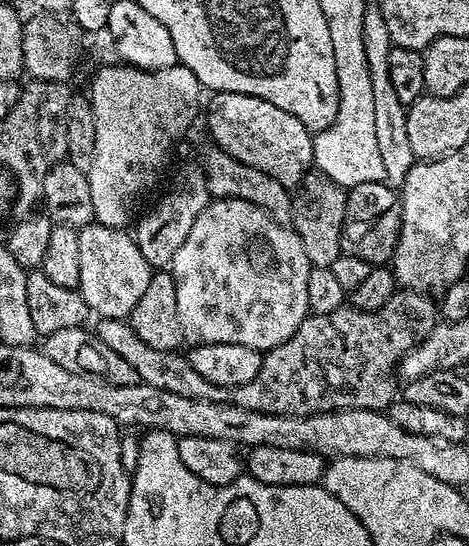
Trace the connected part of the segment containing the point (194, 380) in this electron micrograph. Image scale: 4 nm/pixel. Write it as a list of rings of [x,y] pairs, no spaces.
[[[398,289],[388,301],[388,305],[384,305],[379,311],[357,311],[355,307],[343,305],[332,313],[307,314],[306,319],[296,329],[296,333],[288,337],[288,341],[276,345],[271,351],[263,354],[260,373],[256,373],[256,377],[252,377],[248,385],[239,387],[221,387],[204,381],[204,377],[200,377],[200,373],[192,369],[185,354],[178,351],[152,349],[152,345],[136,337],[136,333],[130,328],[126,319],[98,319],[96,325],[93,324],[92,330],[100,337],[100,341],[104,341],[104,345],[108,345],[108,349],[112,349],[119,357],[124,357],[124,361],[128,361],[128,365],[136,369],[141,382],[152,385],[156,389],[164,389],[168,393],[176,393],[176,397],[235,403],[237,407],[269,415],[315,415],[329,411],[343,411],[349,407],[385,412],[390,404],[395,402],[400,391],[399,384],[394,384],[390,374],[393,371],[395,374],[403,357],[416,343],[424,341],[424,337],[428,337],[428,333],[432,333],[432,329],[440,322],[439,304],[435,300],[433,303],[432,300],[430,295],[422,295],[418,291]]]

